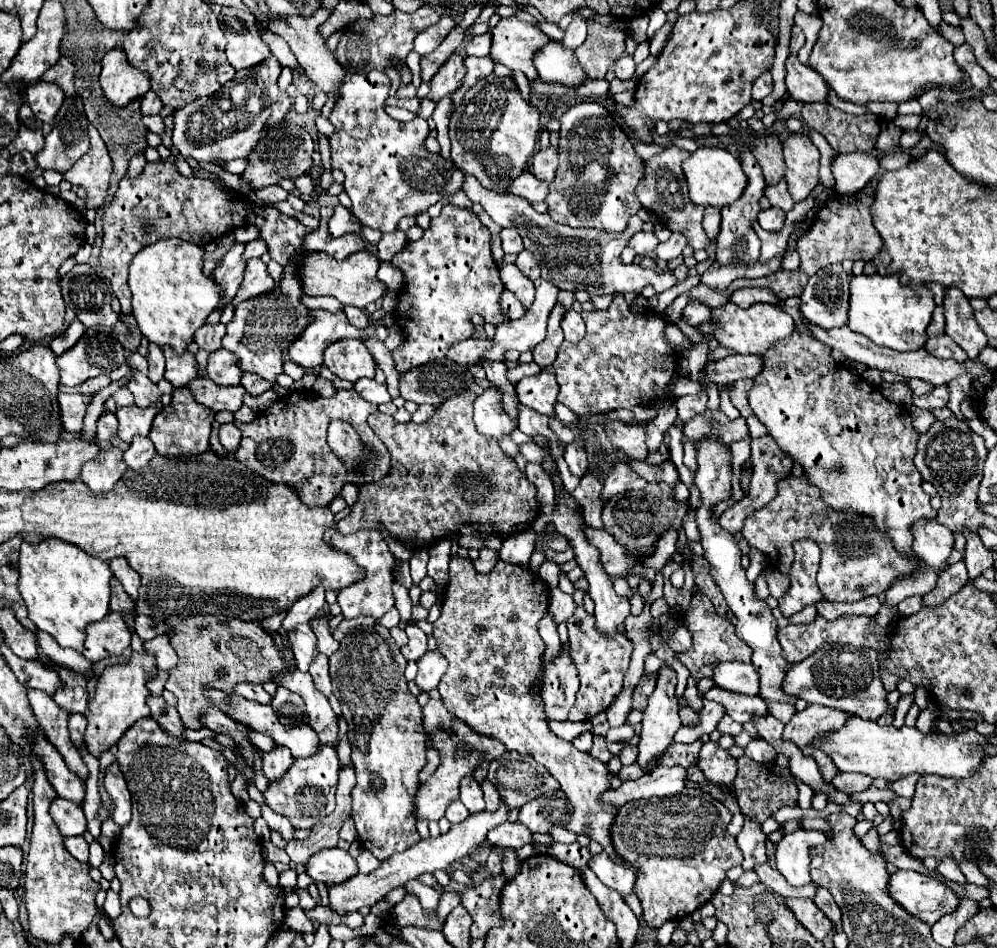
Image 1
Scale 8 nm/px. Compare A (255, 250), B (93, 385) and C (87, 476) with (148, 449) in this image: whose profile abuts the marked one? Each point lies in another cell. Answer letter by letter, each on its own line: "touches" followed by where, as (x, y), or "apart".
A: apart
B: apart
C: touches (123, 460)

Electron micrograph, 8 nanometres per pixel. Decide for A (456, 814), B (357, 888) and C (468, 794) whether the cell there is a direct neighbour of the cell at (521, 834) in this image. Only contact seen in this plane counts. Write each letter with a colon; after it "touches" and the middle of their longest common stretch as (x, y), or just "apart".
A: apart
B: touches (495, 827)
C: apart

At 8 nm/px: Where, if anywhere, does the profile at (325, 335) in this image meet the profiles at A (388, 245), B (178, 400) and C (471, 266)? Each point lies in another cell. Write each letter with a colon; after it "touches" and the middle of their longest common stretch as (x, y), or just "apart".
A: apart
B: apart
C: touches (395, 320)

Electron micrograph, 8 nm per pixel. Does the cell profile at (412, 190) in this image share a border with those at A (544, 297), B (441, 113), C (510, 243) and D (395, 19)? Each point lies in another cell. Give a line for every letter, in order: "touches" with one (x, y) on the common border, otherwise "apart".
A: apart
B: touches (443, 157)
C: apart
D: touches (366, 71)

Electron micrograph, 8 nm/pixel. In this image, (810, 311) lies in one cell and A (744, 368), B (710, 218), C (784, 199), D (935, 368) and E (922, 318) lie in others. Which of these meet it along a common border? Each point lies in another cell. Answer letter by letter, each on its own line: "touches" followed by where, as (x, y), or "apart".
A: apart
B: apart
C: apart
D: touches (822, 326)
E: touches (848, 300)

